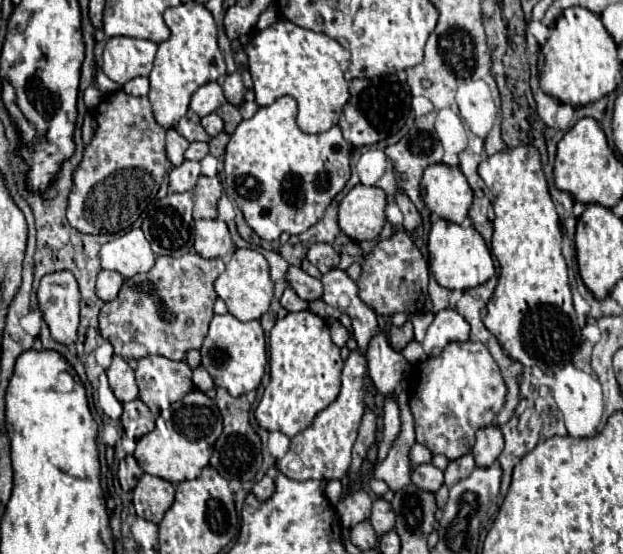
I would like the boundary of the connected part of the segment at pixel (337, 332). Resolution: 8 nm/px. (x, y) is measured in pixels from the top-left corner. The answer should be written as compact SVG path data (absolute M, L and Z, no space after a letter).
M333 321L329 327L331 340L337 344L337 346L345 346L347 340L352 338L352 333L347 330L339 321Z

